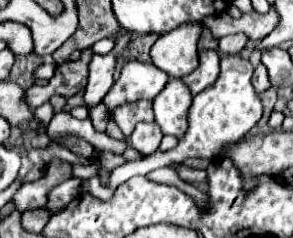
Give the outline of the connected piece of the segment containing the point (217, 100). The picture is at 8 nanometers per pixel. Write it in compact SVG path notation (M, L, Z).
M238 55L222 57L220 59L220 75L218 75L216 83L194 97L194 103L192 103L190 113L188 113L188 131L186 131L182 143L178 143L172 151L152 153L142 161L128 161L128 163L120 165L118 169L114 169L110 173L108 185L104 185L98 177L92 177L92 179L72 177L72 179L56 185L54 189L50 189L50 195L48 195L48 207L52 209L52 213L58 213L62 207L66 207L66 203L70 203L72 197L78 197L80 193L86 193L86 191L90 191L94 197L106 201L106 199L110 199L114 189L120 183L124 183L126 179L130 179L134 175L146 175L148 171L166 167L170 163L182 163L182 161L186 161L186 157L198 157L198 159L216 159L216 157L220 157L224 147L234 145L240 139L244 139L250 133L250 129L262 117L262 101L260 101L258 93L254 91L254 87L250 83L252 71L254 71L254 67L250 65L250 61L246 61Z

